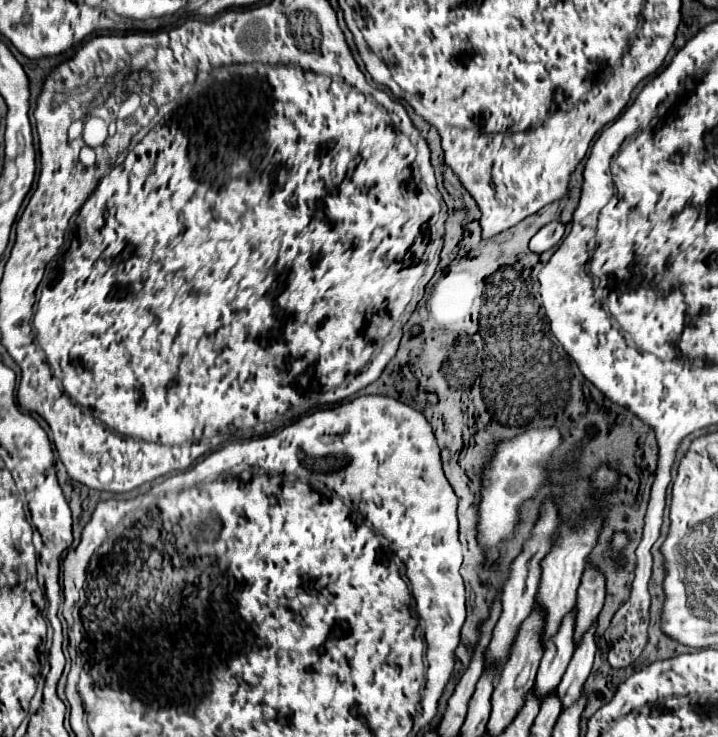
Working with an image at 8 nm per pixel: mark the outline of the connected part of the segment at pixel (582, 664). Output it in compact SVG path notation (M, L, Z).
M593 622L593 626L579 638L575 654L573 654L573 658L571 658L565 674L563 674L561 684L557 686L557 694L559 694L563 706L573 704L581 696L583 684L585 684L589 672L591 672L593 656L597 652L595 628L597 628L597 622Z

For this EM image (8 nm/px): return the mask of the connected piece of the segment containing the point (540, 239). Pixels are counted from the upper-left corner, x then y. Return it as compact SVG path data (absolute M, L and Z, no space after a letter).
M553 220L553 222L549 222L549 224L545 224L531 240L529 240L529 250L531 252L535 252L535 254L541 254L541 252L547 252L549 248L553 248L559 240L561 240L561 236L563 236L563 224L561 222L557 222L557 220Z

